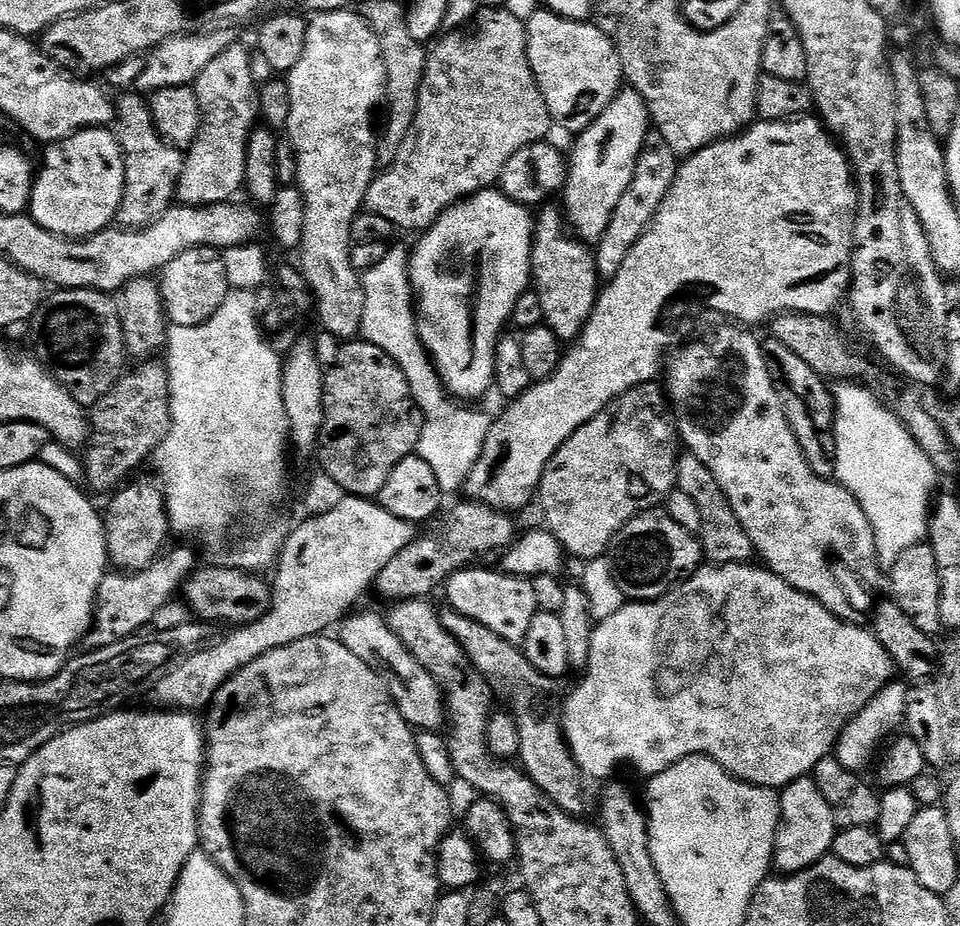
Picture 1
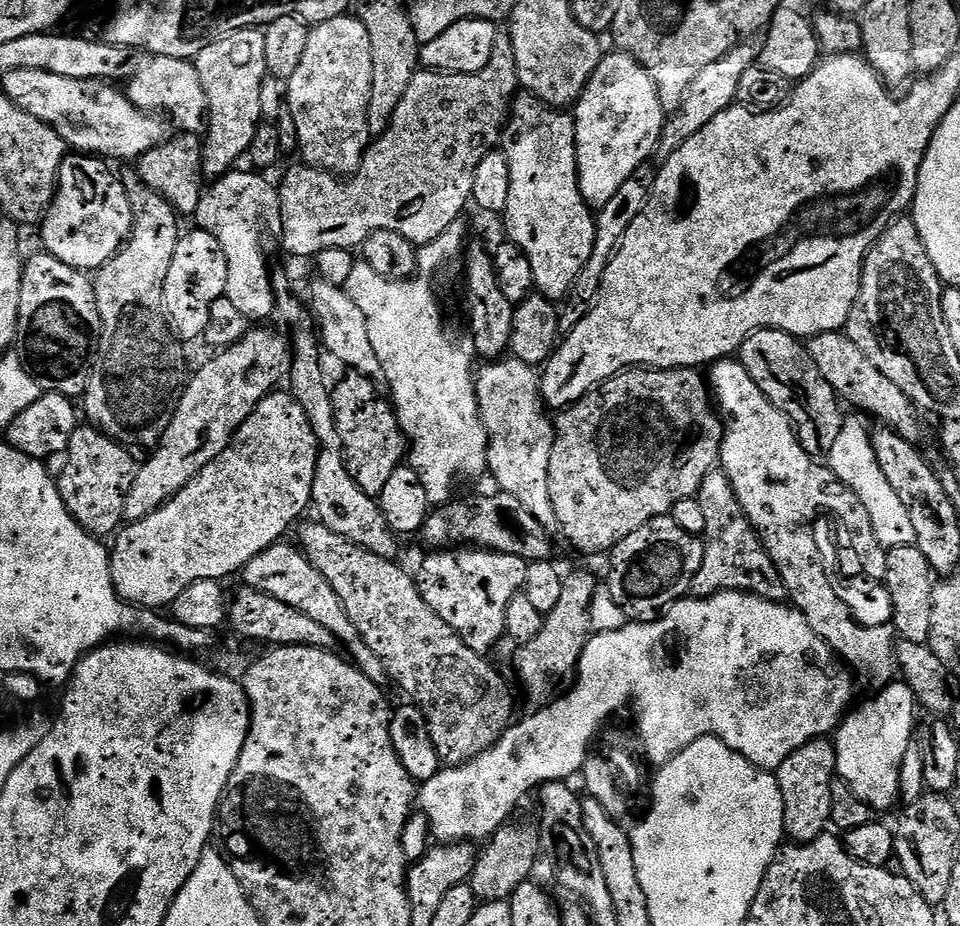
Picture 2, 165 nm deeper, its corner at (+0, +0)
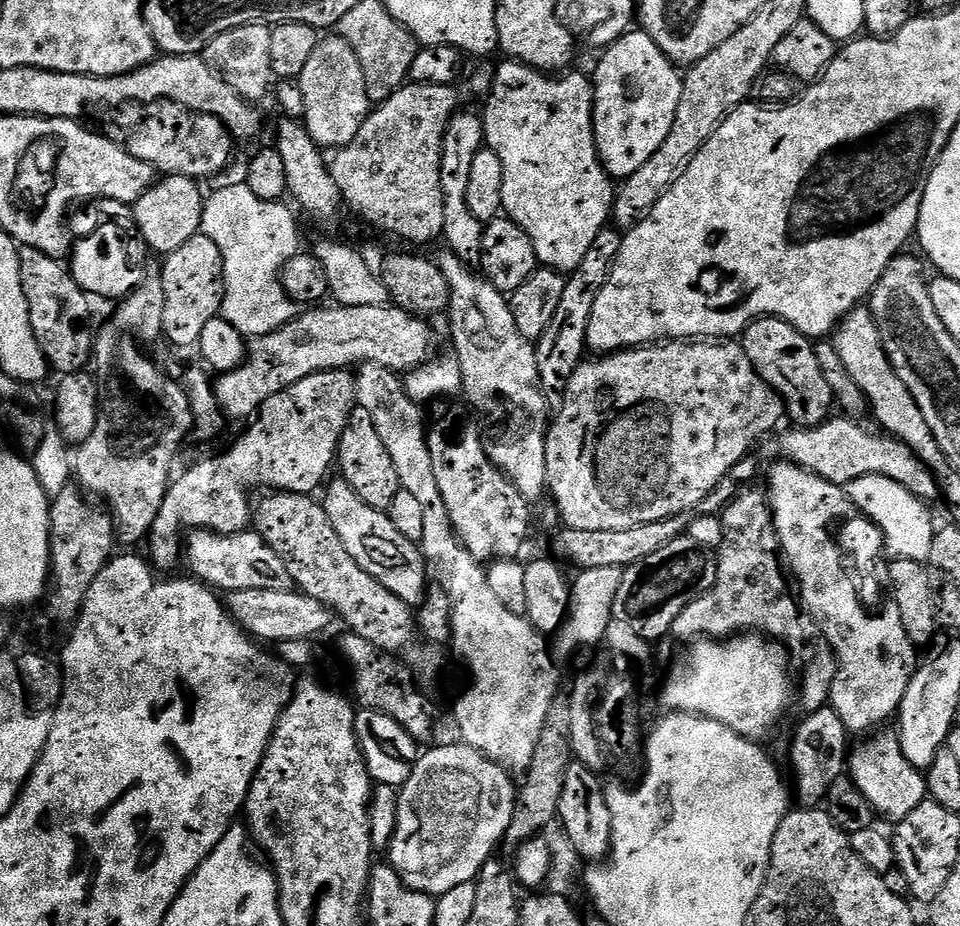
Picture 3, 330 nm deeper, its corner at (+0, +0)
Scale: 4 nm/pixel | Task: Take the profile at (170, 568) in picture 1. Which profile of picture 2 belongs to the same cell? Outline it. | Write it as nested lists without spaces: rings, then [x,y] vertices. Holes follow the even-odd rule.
[[[277,390],[271,392],[269,396],[263,400],[259,406],[252,411],[250,418],[246,418],[246,422],[242,422],[242,426],[236,431],[235,437],[226,450],[222,450],[222,454],[218,454],[218,458],[214,458],[214,462],[210,462],[185,488],[178,490],[178,494],[174,494],[167,500],[158,510],[154,510],[154,514],[150,514],[141,520],[134,520],[125,523],[120,531],[116,533],[110,544],[110,574],[114,582],[114,590],[120,595],[121,600],[136,605],[137,608],[151,608],[153,610],[167,609],[174,602],[174,598],[178,598],[178,594],[182,594],[182,590],[186,590],[186,586],[194,586],[194,582],[202,582],[203,580],[219,580],[227,581],[227,576],[243,573],[244,568],[254,558],[258,558],[258,554],[262,554],[266,550],[270,550],[270,546],[281,543],[285,539],[284,536],[292,528],[292,523],[303,514],[309,511],[312,503],[312,487],[314,486],[314,466],[318,462],[318,450],[320,444],[316,440],[314,434],[314,426],[310,426],[310,418],[306,418],[306,410],[302,410],[302,406],[298,406],[298,402],[292,397],[291,391]]]

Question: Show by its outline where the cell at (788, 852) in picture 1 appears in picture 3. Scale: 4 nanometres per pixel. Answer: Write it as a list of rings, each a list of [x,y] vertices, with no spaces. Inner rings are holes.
[[[825,706],[817,712],[807,713],[805,720],[796,728],[796,737],[792,740],[792,772],[796,775],[794,792],[800,795],[799,803],[804,806],[820,806],[828,799],[830,786],[840,776],[845,775],[850,760],[848,739],[850,733],[835,708]]]

